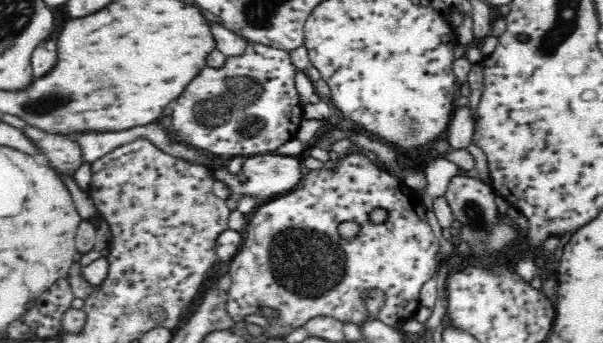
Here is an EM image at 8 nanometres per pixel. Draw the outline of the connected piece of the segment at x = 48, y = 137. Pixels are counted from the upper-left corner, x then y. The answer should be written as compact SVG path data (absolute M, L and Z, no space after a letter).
M26 125L23 130L41 148L43 161L59 174L64 174L68 182L85 163L80 145L71 137L57 132L46 132L30 125Z

